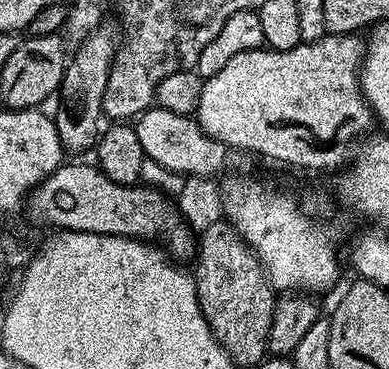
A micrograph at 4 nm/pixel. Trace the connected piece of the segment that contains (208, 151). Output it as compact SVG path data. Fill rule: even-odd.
M151 107L138 114L132 126L145 156L174 174L213 178L226 165L226 145L206 134L193 116L185 117L176 115L176 111Z

